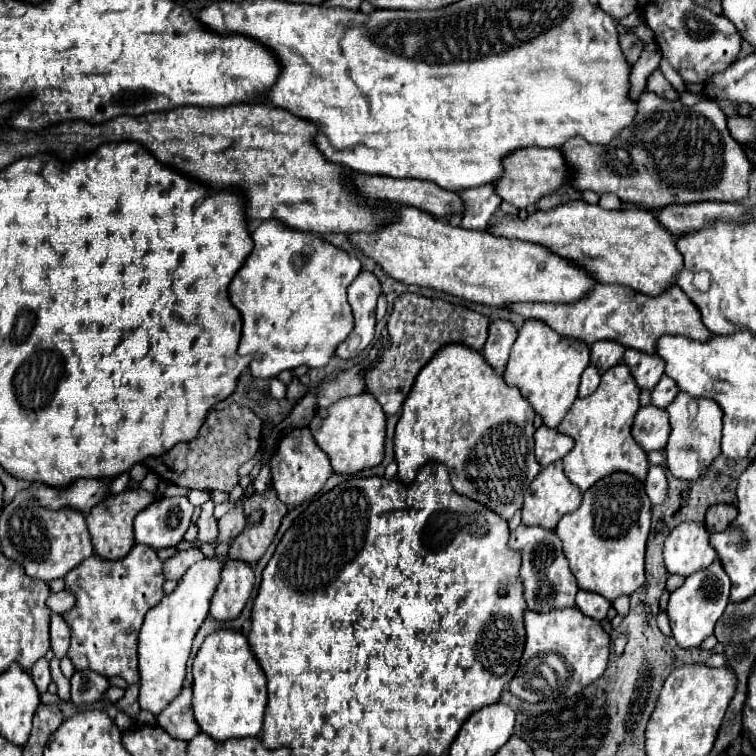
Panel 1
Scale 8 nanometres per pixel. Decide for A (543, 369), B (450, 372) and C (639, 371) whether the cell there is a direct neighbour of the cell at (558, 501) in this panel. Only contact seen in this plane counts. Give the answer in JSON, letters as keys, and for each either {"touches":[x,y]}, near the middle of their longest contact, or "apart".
{"A":"apart","B":{"touches":[528,488]},"C":"apart"}

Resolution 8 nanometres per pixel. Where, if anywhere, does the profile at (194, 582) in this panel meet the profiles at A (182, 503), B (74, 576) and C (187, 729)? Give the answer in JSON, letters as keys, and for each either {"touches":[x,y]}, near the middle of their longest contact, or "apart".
{"A":"apart","B":{"touches":[138,637]},"C":{"touches":[170,702]}}

